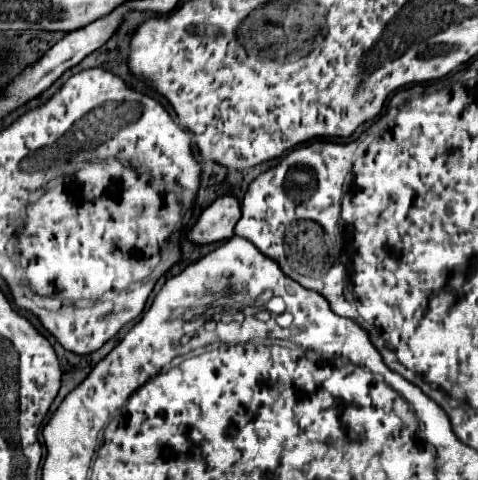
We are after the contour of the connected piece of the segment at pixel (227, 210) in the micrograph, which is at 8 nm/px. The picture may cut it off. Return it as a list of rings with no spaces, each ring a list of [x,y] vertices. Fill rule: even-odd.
[[[222,196],[214,200],[186,232],[188,242],[202,246],[234,236],[234,226],[240,220],[240,204],[234,196]]]

